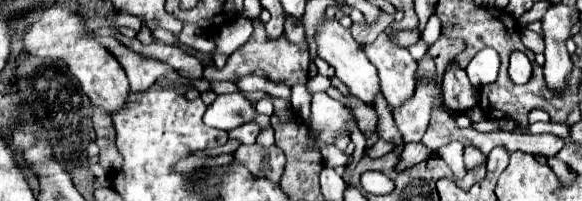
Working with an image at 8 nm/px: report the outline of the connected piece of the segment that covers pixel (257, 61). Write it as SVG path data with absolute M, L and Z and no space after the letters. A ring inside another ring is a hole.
M255 20L255 36L251 36L239 50L235 50L227 58L227 64L225 64L223 70L215 70L213 74L209 70L205 74L205 78L209 78L209 80L231 80L231 82L237 82L243 76L249 76L249 74L255 74L257 70L263 70L265 78L269 78L271 82L283 82L287 86L295 86L295 84L307 82L307 60L309 60L309 54L307 52L301 54L301 48L299 48L297 50L297 56L295 56L295 50L293 52L287 52L285 44L287 42L285 42L283 36L279 40L269 40L265 36L263 22L261 20ZM295 58L297 58L297 62L295 62Z

